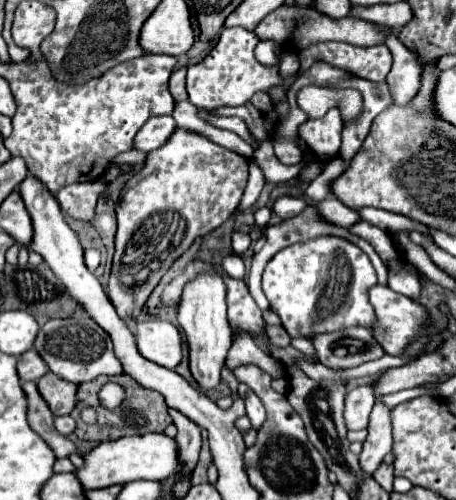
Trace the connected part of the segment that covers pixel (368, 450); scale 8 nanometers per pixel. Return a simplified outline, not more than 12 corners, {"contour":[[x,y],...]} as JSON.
{"contour":[[377,399],[359,455],[373,477],[391,451],[391,409]]}

